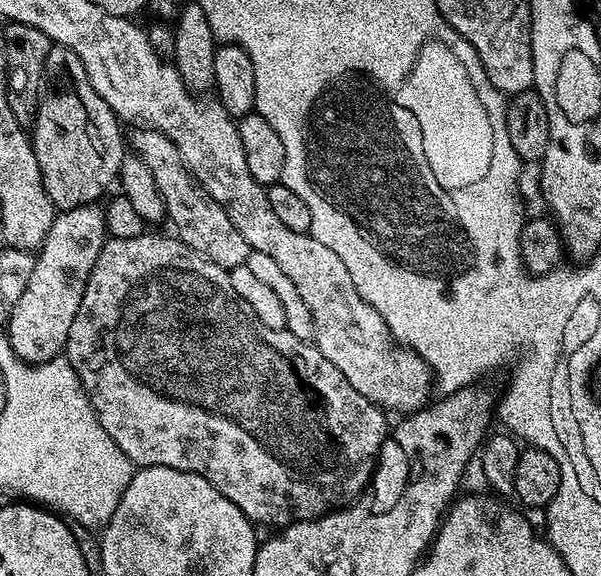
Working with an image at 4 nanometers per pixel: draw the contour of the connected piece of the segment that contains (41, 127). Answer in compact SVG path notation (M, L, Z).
M50 45L31 141L45 191L58 211L87 206L106 197L105 189L118 181L121 161L127 156L127 142L121 139L121 129L122 123L107 100L91 88L83 60L71 48Z

